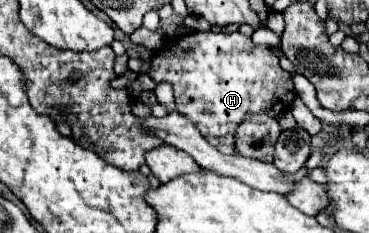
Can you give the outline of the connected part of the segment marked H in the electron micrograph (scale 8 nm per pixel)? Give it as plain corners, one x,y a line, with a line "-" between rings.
189,32
167,38
151,56
149,76
157,84
167,82
173,86
179,114
221,154
237,154
235,128
249,114
263,112
277,118
291,108
297,96
291,76
279,66
279,56
267,46
253,44
251,38
239,32

